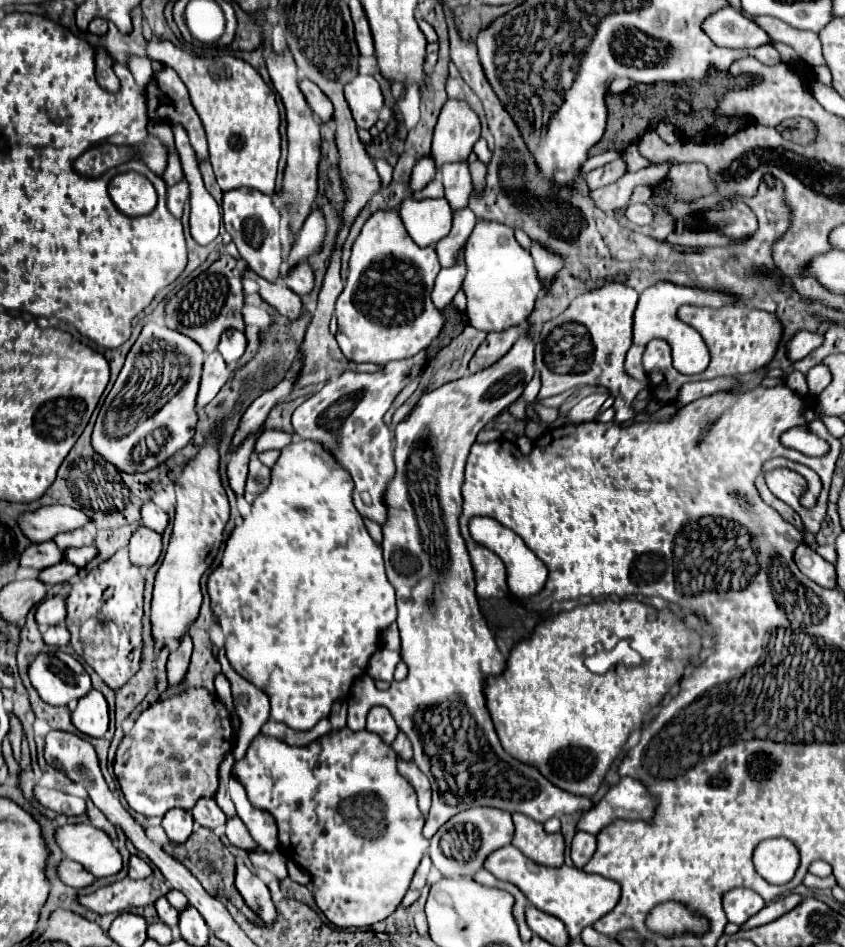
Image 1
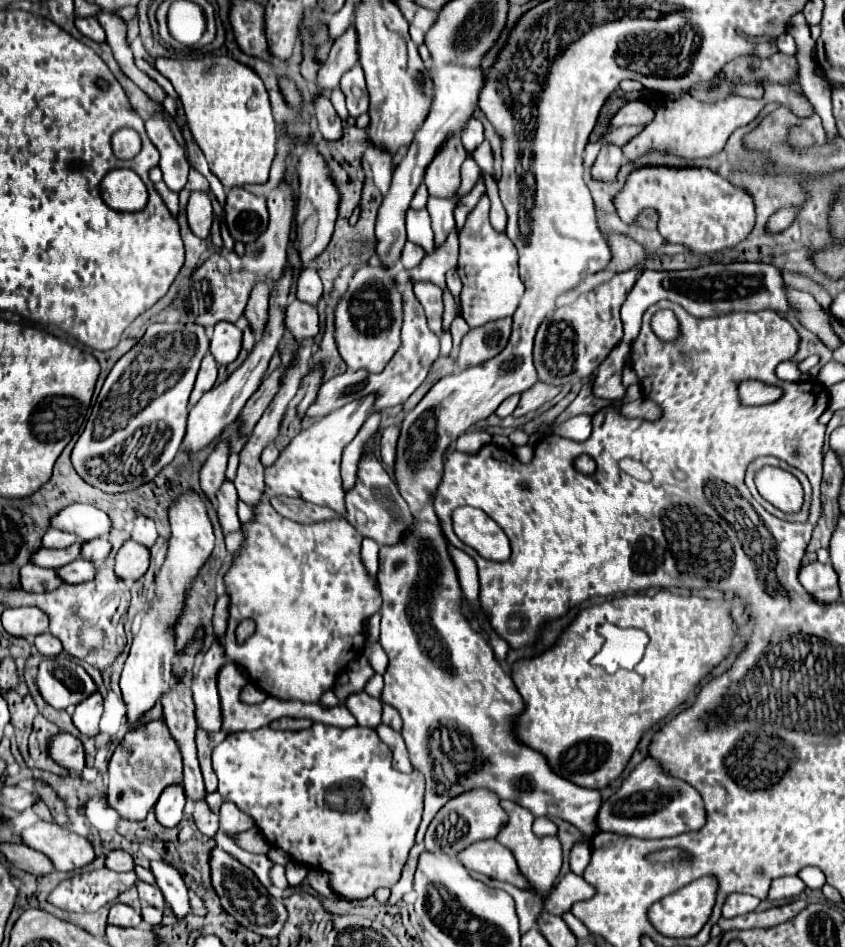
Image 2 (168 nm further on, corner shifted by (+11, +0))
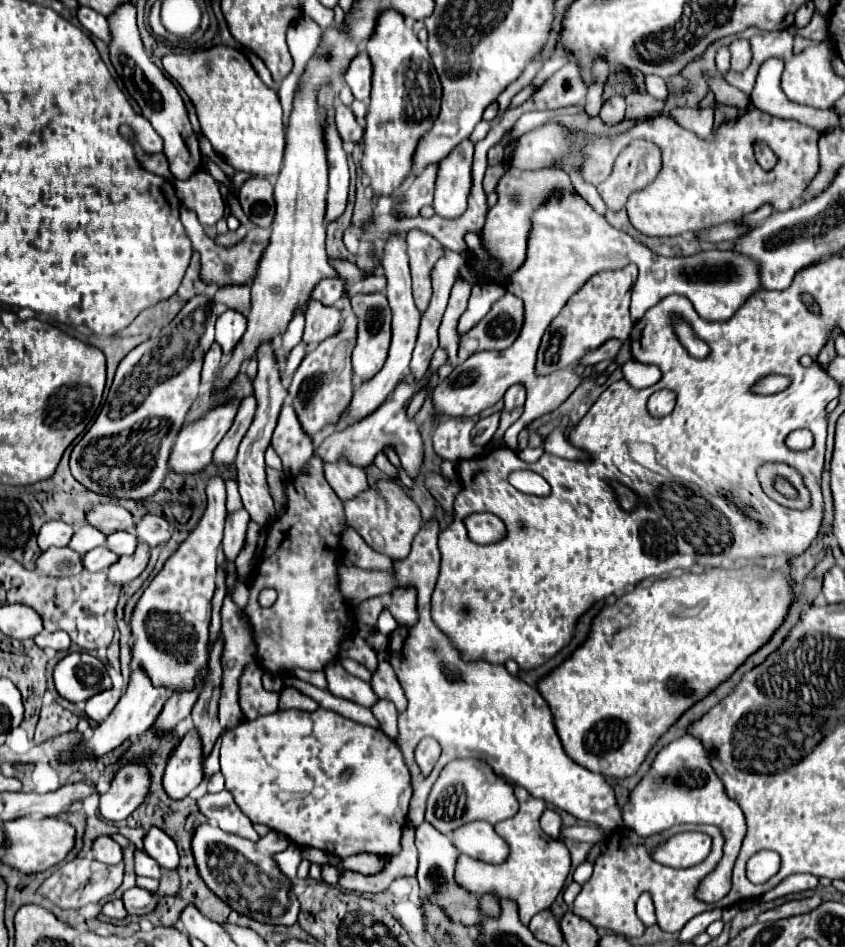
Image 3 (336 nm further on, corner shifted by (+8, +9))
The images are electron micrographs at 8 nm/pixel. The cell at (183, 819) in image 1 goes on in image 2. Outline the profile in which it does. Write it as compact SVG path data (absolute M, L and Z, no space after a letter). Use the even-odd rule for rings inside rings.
M169 786L161 794L155 806L155 816L157 822L163 828L175 828L181 818L183 818L183 808L185 808L185 794L181 786Z

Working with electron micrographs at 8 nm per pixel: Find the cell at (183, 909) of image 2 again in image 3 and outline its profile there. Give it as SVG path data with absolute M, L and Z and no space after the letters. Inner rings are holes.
M150 827L142 841L144 841L144 851L150 857L154 857L160 863L160 867L164 867L164 869L176 867L178 851L176 851L176 845L168 833L164 833L158 827Z

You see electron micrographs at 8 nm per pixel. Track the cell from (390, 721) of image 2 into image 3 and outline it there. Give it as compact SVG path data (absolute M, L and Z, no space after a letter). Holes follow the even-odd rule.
M380 653L378 655L378 667L372 673L372 691L380 697L380 699L388 699L396 705L396 709L402 713L406 709L406 695L404 689L398 683L398 677L390 665L390 657L388 653Z

